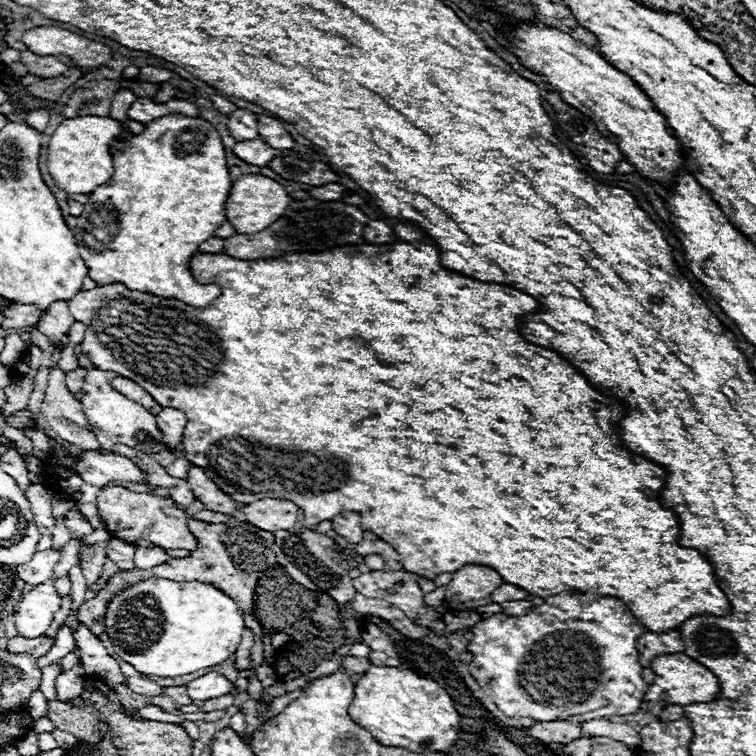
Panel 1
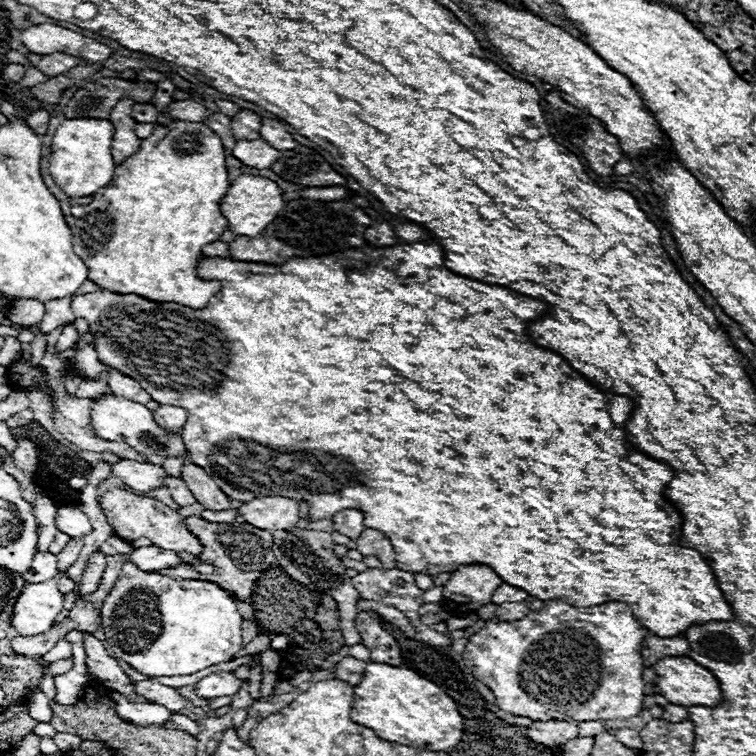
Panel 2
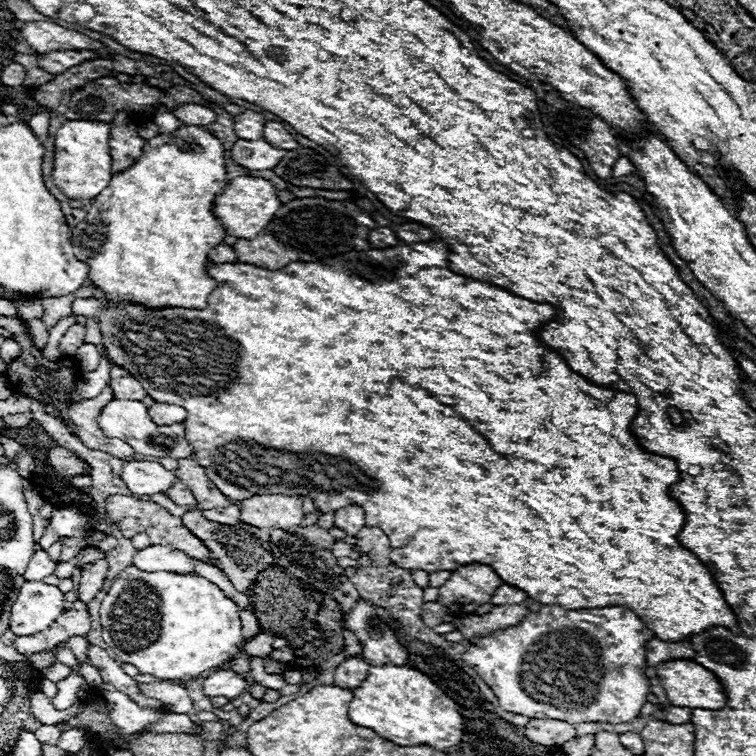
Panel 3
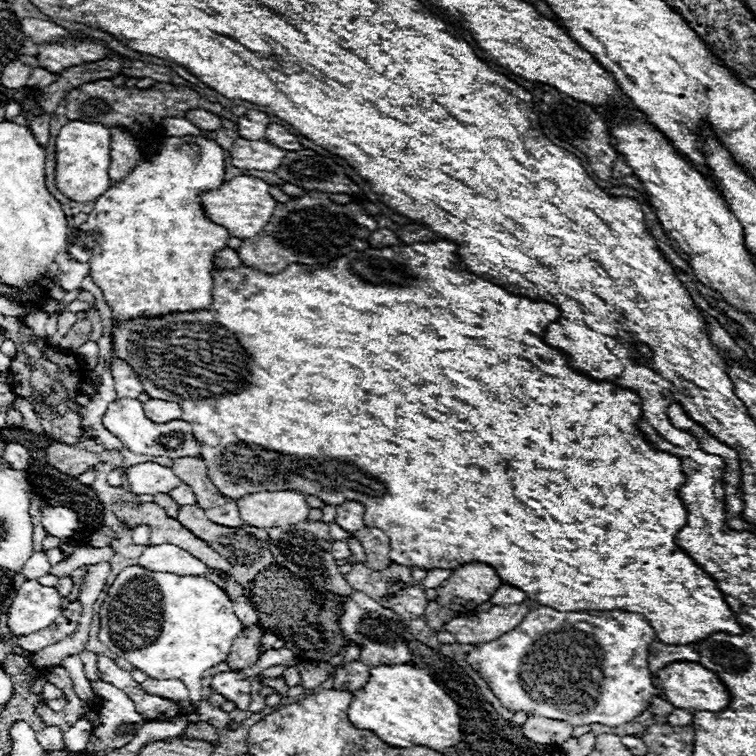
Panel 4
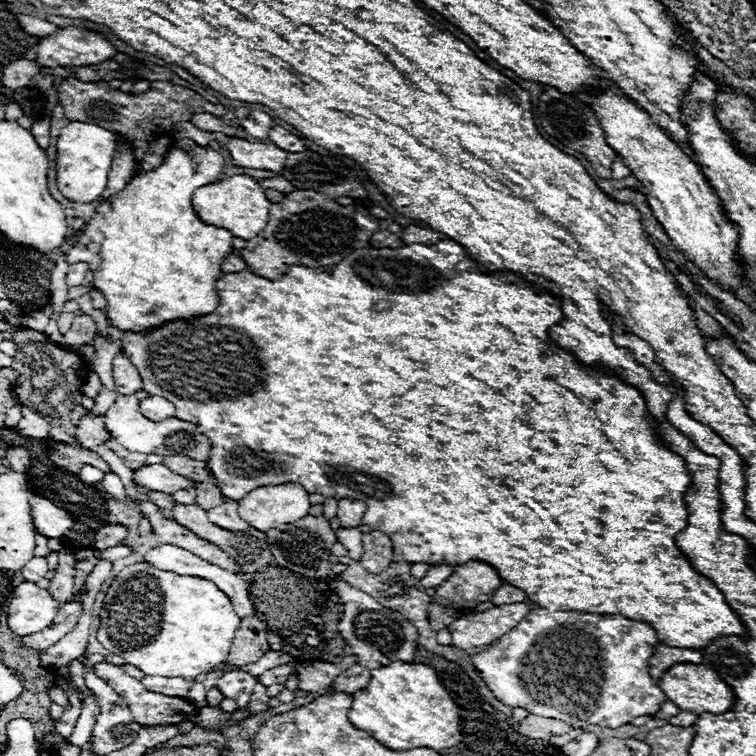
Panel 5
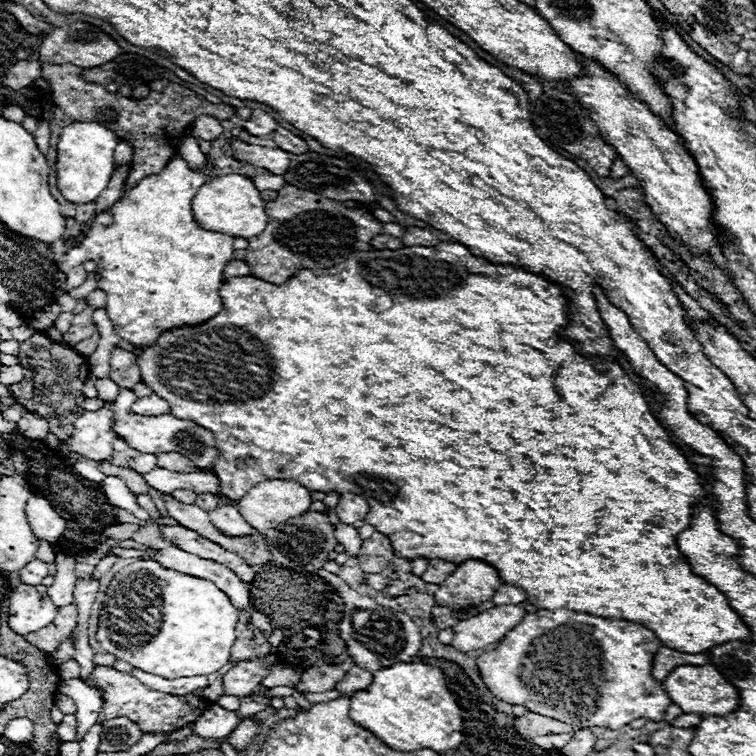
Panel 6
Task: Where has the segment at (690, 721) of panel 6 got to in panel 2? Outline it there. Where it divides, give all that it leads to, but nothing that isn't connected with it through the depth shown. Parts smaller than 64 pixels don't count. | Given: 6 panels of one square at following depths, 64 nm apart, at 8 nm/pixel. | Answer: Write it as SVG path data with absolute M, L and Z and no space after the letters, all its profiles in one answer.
M668 704L668 706L664 706L662 718L668 720L668 722L684 722L684 720L688 720L688 710L684 706Z

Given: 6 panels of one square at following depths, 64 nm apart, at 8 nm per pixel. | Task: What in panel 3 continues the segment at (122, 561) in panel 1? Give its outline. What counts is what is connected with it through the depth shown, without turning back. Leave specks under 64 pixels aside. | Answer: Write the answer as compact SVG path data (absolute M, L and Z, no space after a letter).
M126 566L114 580L108 596L100 608L102 640L122 660L136 666L142 674L150 674L160 680L194 681L204 670L228 662L238 646L244 642L238 606L224 596L224 592L196 574L172 574L172 572L144 572L136 566Z

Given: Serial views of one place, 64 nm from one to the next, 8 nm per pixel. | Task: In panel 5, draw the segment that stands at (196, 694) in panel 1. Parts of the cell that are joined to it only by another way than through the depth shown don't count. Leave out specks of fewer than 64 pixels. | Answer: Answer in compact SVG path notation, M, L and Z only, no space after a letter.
M230 670L218 680L216 686L226 698L236 700L236 704L242 708L242 706L248 706L250 694L252 694L256 682L258 682L258 676L252 676L242 670Z

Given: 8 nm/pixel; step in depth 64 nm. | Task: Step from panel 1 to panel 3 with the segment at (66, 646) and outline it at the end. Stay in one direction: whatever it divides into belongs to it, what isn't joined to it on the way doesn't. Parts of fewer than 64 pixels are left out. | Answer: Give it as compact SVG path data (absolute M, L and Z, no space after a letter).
M58 646L58 650L56 650L56 658L58 658L58 662L70 666L72 670L78 666L78 658L74 656L74 652L68 650L68 648L64 648L64 646Z

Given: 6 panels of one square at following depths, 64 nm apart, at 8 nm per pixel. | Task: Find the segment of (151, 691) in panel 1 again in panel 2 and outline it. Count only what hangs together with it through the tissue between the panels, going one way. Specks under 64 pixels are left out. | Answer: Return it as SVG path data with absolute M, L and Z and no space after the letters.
M150 680L134 682L134 686L140 696L146 696L150 702L158 702L158 704L166 706L170 712L180 712L180 710L188 708L186 698L172 686L164 686L164 684L150 682Z

